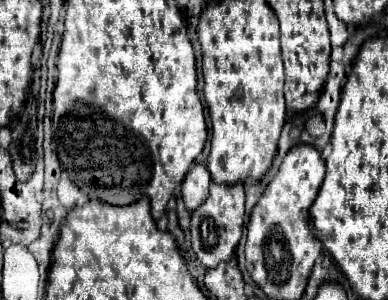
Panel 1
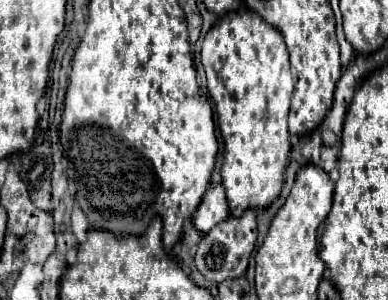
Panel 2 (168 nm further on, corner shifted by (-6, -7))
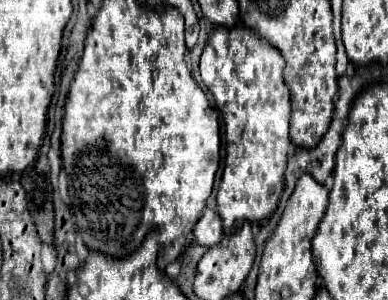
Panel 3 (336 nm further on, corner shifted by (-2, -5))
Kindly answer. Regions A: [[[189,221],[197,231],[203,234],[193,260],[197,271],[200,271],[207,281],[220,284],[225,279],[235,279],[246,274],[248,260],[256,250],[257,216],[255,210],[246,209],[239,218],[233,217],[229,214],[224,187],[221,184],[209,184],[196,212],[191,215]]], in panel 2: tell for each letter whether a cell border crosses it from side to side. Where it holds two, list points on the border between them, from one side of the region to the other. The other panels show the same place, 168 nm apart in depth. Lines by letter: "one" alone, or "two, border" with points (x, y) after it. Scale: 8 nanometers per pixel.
A: two, border (228, 213), (216, 223), (203, 234)

